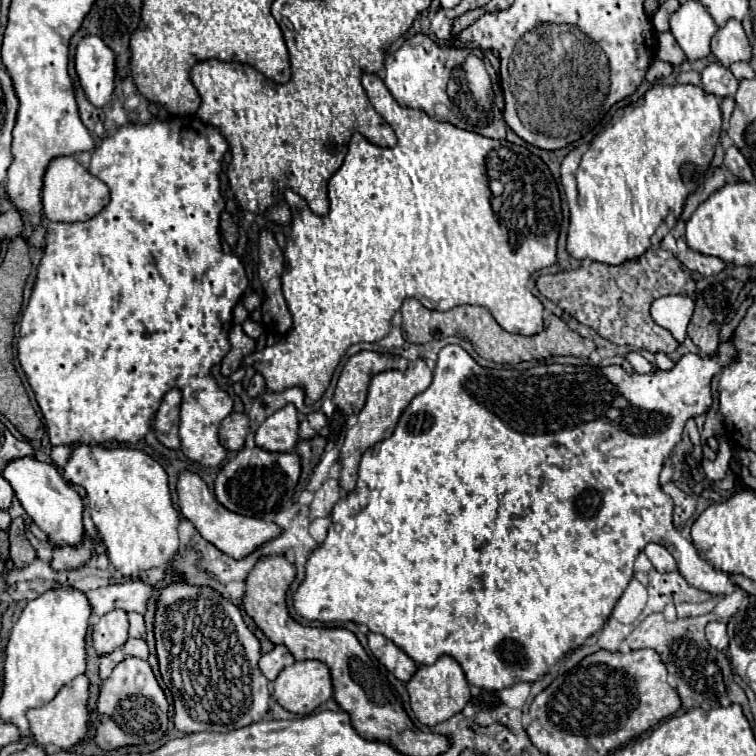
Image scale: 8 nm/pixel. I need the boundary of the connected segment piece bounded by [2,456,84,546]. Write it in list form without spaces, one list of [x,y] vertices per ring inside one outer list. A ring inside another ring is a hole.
[[[22,456],[18,460],[10,460],[6,464],[6,468],[2,470],[2,476],[12,486],[14,494],[16,494],[18,502],[22,504],[22,508],[26,510],[26,514],[38,524],[38,528],[42,528],[48,534],[48,540],[54,546],[56,544],[76,546],[82,542],[84,502],[78,496],[78,492],[70,484],[64,482],[60,472],[56,470],[56,466],[40,462],[40,460],[30,458],[30,456]]]

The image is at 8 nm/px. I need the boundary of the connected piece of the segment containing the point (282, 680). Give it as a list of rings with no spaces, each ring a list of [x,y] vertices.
[[[318,660],[294,662],[274,680],[274,700],[292,714],[310,714],[332,698],[328,666]]]

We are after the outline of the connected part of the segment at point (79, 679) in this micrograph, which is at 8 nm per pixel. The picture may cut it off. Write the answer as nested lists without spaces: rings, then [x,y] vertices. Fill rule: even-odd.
[[[84,674],[76,676],[46,706],[28,710],[30,730],[32,730],[32,738],[36,744],[68,750],[86,738],[86,732],[88,732],[88,686],[90,686],[90,680]]]

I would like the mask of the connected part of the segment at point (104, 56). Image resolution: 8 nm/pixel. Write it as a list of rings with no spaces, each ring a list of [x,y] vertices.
[[[84,36],[76,48],[76,72],[80,84],[94,106],[104,106],[114,94],[116,56],[98,36]]]

